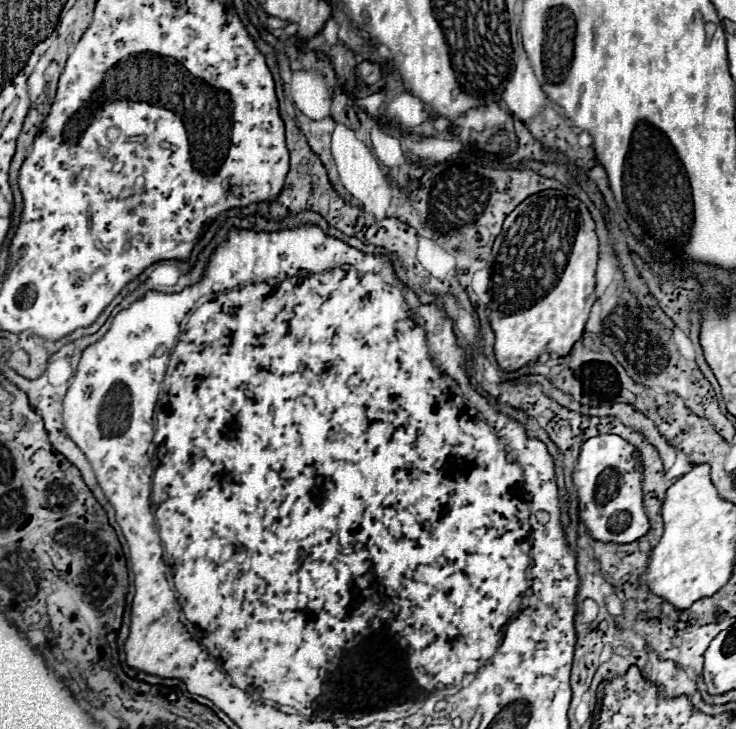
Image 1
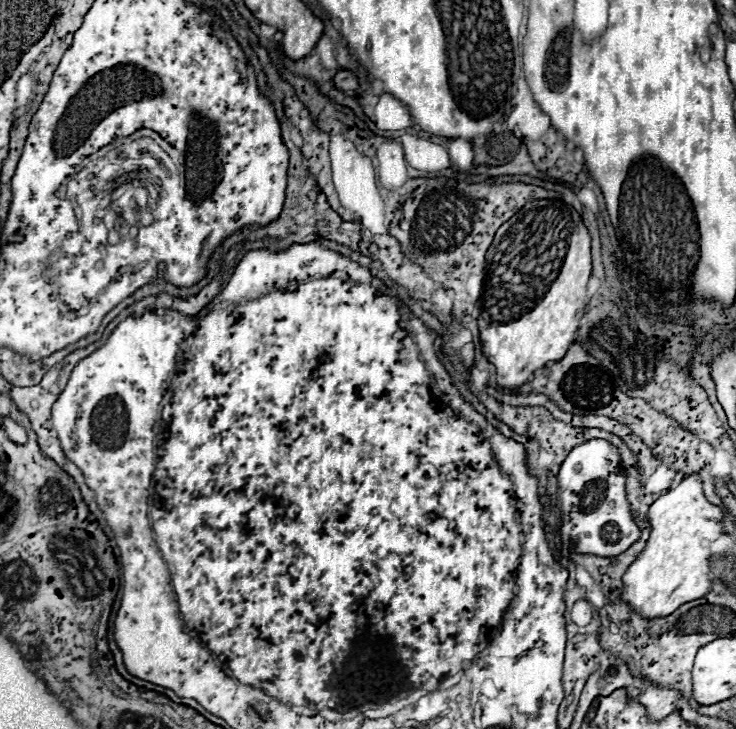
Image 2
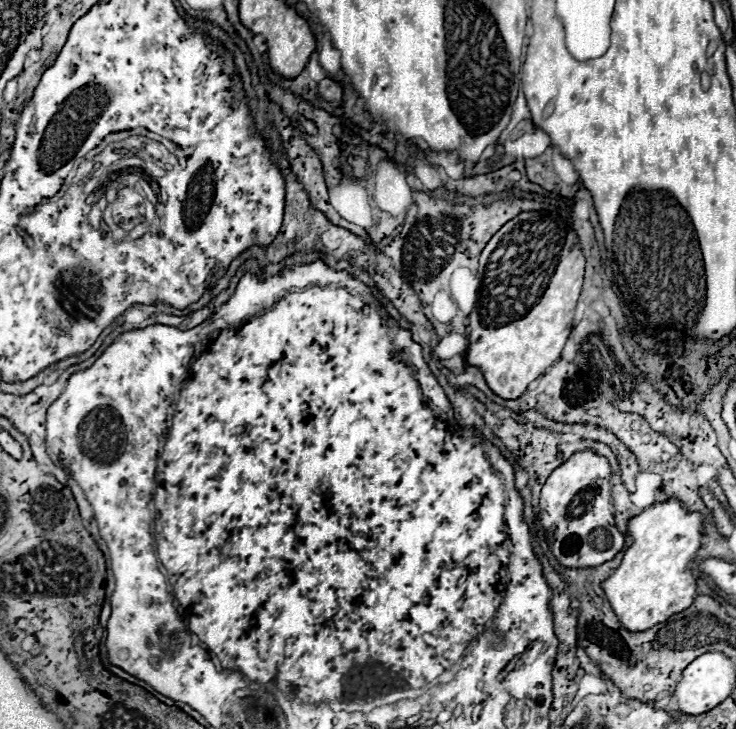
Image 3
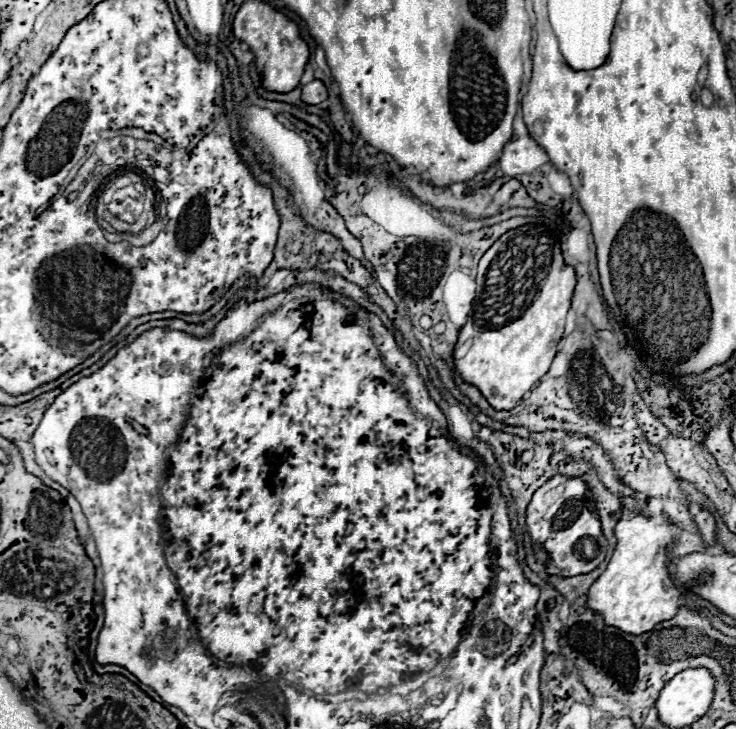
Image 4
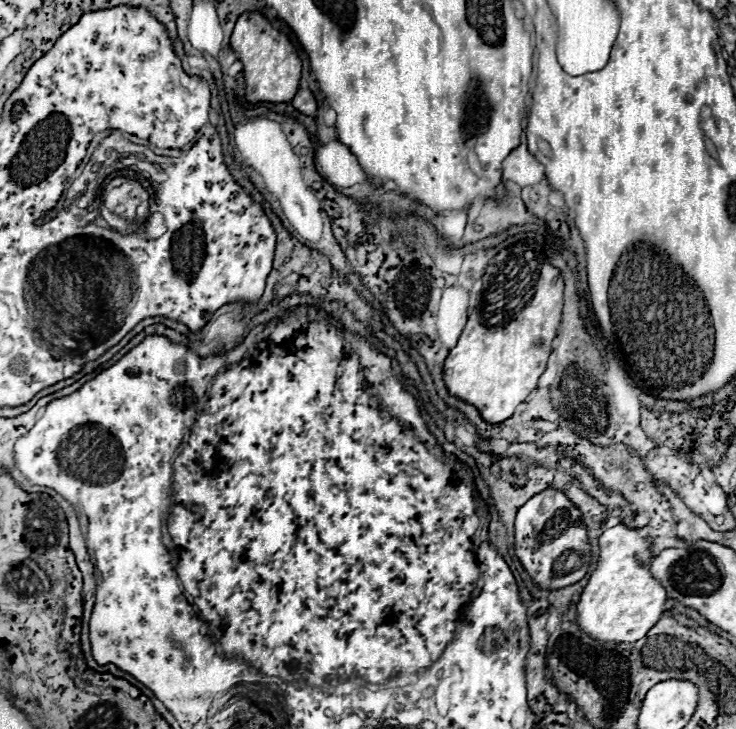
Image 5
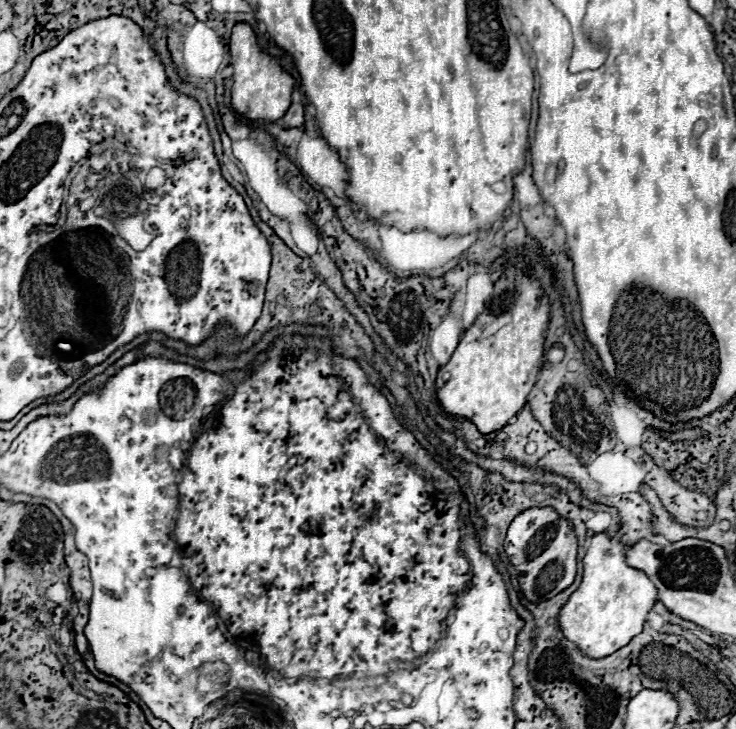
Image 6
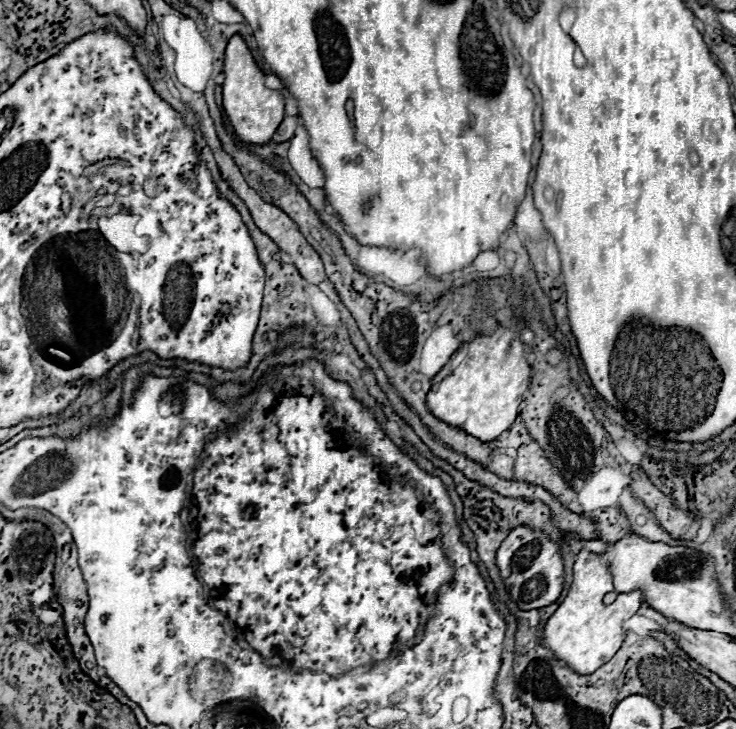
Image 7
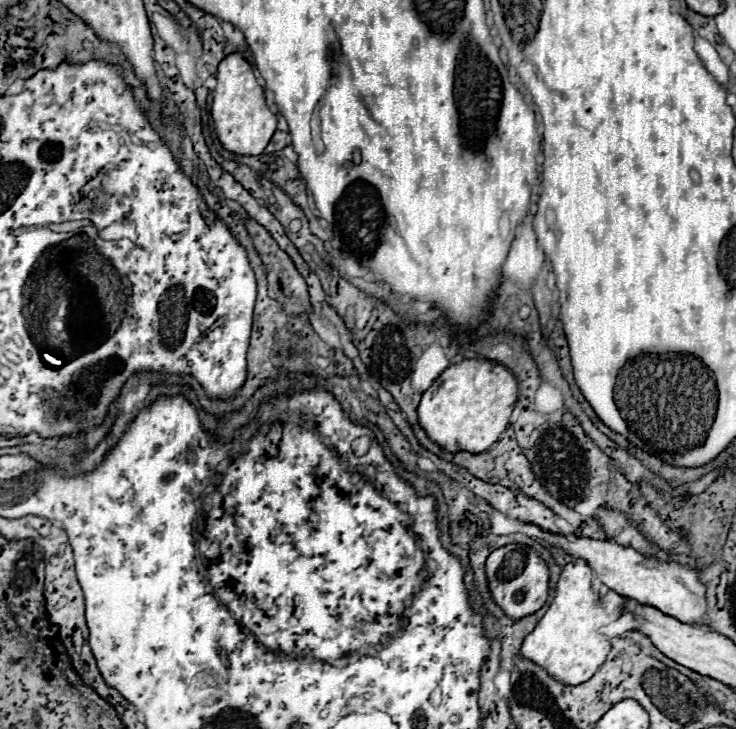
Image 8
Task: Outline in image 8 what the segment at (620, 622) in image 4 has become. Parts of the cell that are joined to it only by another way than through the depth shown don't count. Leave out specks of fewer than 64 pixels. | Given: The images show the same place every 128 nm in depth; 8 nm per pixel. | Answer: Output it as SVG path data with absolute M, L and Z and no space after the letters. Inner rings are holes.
M572 560L562 568L562 574L554 588L554 598L546 614L538 620L536 628L524 638L520 646L520 656L544 668L554 680L566 686L578 686L602 666L610 652L610 638L600 634L600 626L610 624L622 616L624 596L608 590L608 594L594 600L592 590L592 570L584 560Z

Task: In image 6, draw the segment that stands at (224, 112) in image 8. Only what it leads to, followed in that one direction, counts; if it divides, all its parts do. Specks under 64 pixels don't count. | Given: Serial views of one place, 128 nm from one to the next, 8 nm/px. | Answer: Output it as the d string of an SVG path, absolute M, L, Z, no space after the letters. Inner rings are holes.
M236 24L230 38L230 56L232 56L232 110L250 124L272 124L284 116L290 108L290 96L294 88L294 78L278 64L276 58L262 52L258 38L254 36L248 24Z

